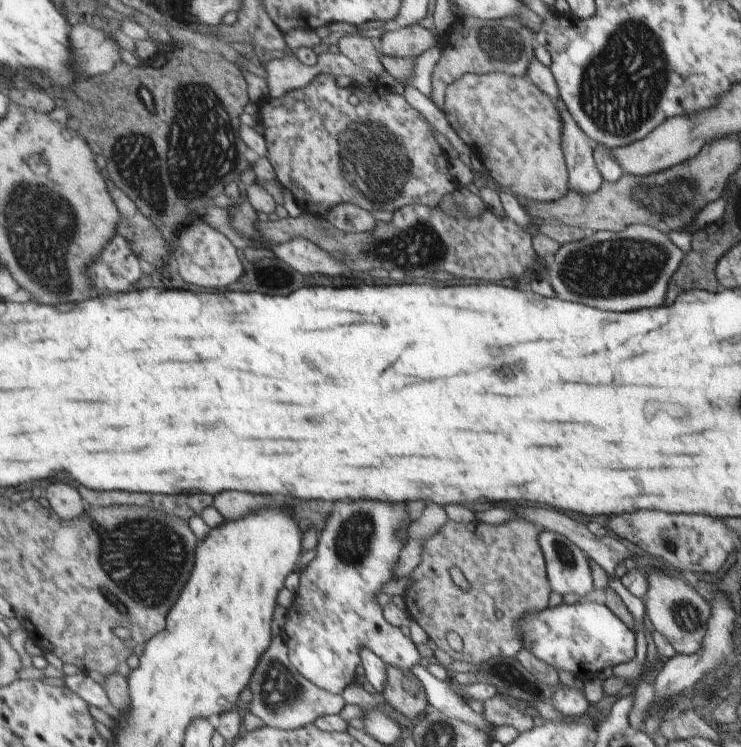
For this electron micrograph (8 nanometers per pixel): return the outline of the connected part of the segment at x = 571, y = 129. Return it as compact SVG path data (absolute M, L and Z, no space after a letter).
M563 101L559 102L559 112L563 122L562 145L570 173L570 189L594 194L602 186L604 178L594 157L593 143Z

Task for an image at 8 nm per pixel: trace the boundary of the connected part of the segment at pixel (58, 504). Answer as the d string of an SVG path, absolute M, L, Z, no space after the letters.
M56 482L50 486L50 502L56 508L56 512L60 512L60 516L64 516L66 520L78 518L86 512L84 496L76 486L66 482Z

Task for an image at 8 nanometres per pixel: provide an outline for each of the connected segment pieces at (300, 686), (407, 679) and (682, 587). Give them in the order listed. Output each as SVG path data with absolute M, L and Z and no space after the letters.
M283 635L274 636L270 646L263 652L254 669L250 690L253 692L251 712L258 716L266 727L285 731L313 724L319 716L339 714L346 705L341 694L328 692L312 684L296 670L289 659Z
M386 666L387 677L381 695L394 710L410 719L420 716L429 703L423 684L410 670Z
M659 570L648 576L649 589L645 594L646 619L650 627L668 639L678 655L691 655L698 652L707 631L711 608L695 590L695 582L689 583L672 578L666 571Z

